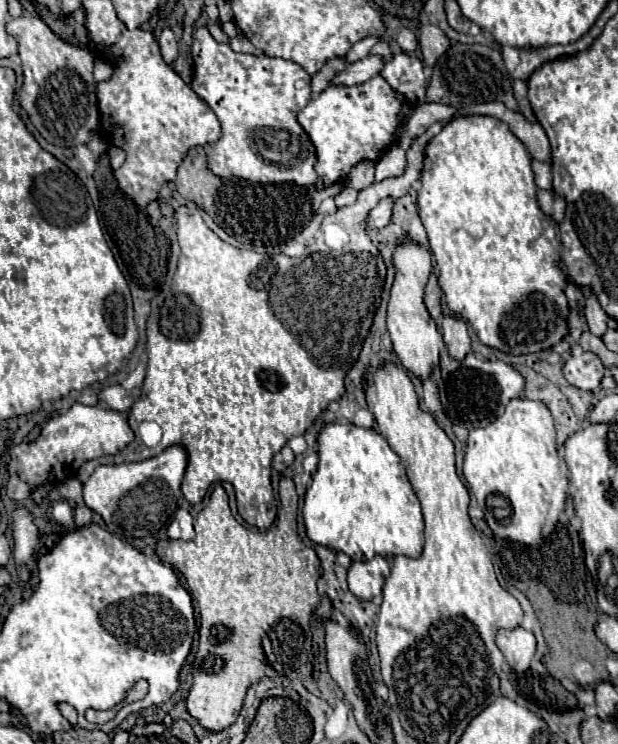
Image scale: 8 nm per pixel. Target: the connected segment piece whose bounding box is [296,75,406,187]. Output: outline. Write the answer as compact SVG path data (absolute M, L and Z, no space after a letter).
M376 75L354 87L330 85L298 113L296 119L316 149L314 169L324 187L342 181L362 159L378 161L392 147L392 143L396 143L398 111L404 101L406 99L400 93Z

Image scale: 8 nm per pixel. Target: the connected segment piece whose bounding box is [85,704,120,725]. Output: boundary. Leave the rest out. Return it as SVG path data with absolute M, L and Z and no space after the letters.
M117 704L113 708L109 710L104 710L104 711L94 710L92 708L89 708L85 713L85 717L87 718L89 722L98 725L113 719L114 716L119 711L119 709L120 709L120 704Z

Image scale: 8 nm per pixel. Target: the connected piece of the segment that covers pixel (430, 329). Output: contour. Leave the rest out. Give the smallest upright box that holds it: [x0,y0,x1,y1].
[388,237,444,379]

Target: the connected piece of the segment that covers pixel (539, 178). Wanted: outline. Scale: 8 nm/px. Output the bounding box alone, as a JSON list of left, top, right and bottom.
[532,161,552,191]

